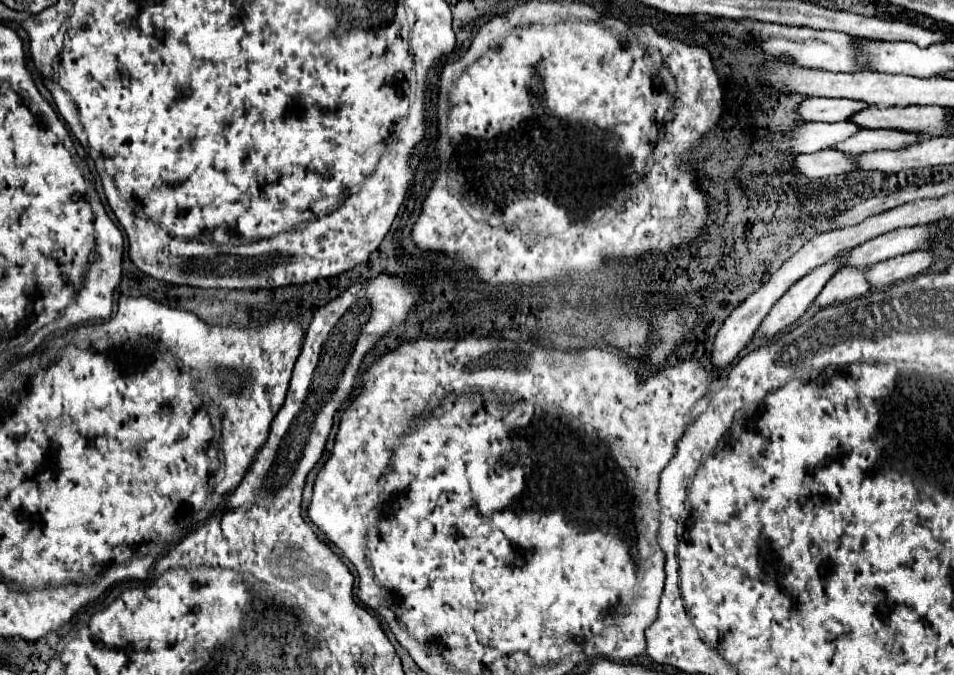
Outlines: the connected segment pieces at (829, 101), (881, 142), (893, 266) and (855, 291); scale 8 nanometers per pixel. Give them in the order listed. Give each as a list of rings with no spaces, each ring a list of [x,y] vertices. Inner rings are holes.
[[[805,98],[799,108],[797,116],[803,122],[841,122],[847,120],[851,114],[865,110],[865,102],[855,102],[849,98]]]
[[[859,128],[847,140],[831,146],[845,154],[861,154],[863,150],[891,150],[891,146],[907,146],[907,142],[919,142],[919,138],[907,138],[897,130],[869,130]]]
[[[917,250],[911,254],[895,256],[891,260],[877,262],[875,266],[871,266],[867,270],[867,282],[873,288],[883,288],[883,286],[895,284],[899,280],[905,280],[919,272],[925,272],[933,264],[933,260],[935,260],[935,256],[927,250]]]
[[[843,268],[835,274],[835,278],[831,278],[831,282],[827,282],[827,286],[815,298],[813,306],[823,308],[823,306],[831,306],[833,302],[859,298],[859,296],[867,294],[869,288],[871,286],[867,286],[867,282],[865,282],[865,270]]]

